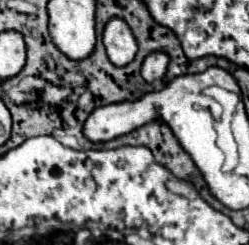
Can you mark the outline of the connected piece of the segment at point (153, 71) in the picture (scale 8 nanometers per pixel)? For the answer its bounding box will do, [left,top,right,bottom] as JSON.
[141,52,169,84]

